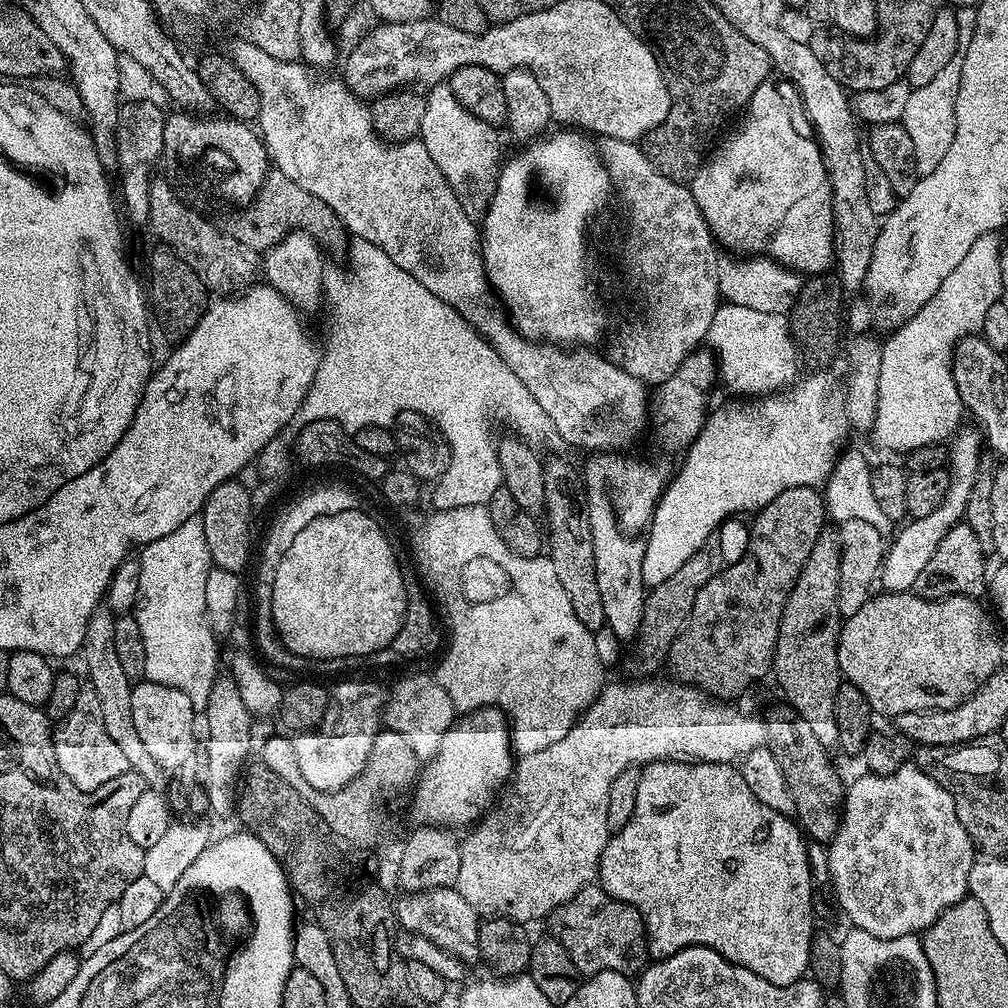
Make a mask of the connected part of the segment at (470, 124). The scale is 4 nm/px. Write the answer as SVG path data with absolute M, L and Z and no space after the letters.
M447 82L433 84L426 92L426 114L422 118L418 139L445 175L458 200L471 214L483 214L496 193L502 155L497 125L482 122L454 96Z

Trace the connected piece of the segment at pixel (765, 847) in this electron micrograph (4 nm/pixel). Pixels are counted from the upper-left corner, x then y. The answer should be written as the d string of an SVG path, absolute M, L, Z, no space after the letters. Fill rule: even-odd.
M657 762L647 765L640 772L638 782L638 798L634 802L634 814L626 822L626 826L615 829L606 842L606 850L602 850L598 883L604 891L614 898L634 906L644 919L644 929L648 935L648 954L653 961L665 960L668 956L678 954L683 948L702 946L713 948L722 958L758 974L758 978L766 978L766 982L774 982L774 986L790 986L805 979L809 971L808 959L812 949L812 867L808 865L808 844L797 825L778 810L770 810L770 806L762 806L754 794L750 794L750 786L746 786L746 778L742 778L739 767L732 764L706 764L703 762Z

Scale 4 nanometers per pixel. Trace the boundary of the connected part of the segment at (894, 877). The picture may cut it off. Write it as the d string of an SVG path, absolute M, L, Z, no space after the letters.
M915 762L903 764L901 768L894 770L894 774L886 774L885 776L863 775L858 777L853 784L849 783L847 785L840 814L840 825L834 834L834 838L827 841L826 844L830 889L832 888L833 894L836 895L841 910L848 915L849 922L854 927L861 928L864 931L861 933L865 937L873 936L874 938L889 940L890 938L902 938L903 936L923 933L924 929L929 928L950 906L954 906L968 895L968 878L970 876L970 866L974 859L972 839L966 834L962 822L958 822L954 797L945 788L938 786L938 782L934 782L934 778L930 778L924 773Z

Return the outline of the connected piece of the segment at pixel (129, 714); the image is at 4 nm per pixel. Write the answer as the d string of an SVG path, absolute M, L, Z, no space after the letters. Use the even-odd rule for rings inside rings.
M97 606L94 614L90 614L90 622L86 626L86 638L82 649L84 668L88 671L87 683L91 684L94 694L98 694L98 702L102 705L102 720L106 722L106 732L114 738L126 757L129 769L142 774L145 785L160 786L166 776L165 769L154 760L153 755L146 750L137 727L134 726L133 711L131 710L131 692L133 681L128 679L126 670L118 662L118 654L114 647L114 622L116 616L111 608Z

